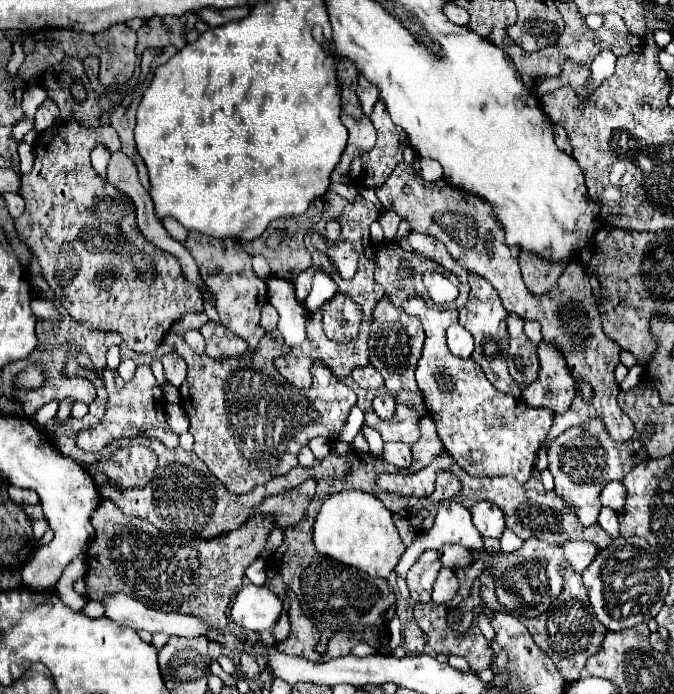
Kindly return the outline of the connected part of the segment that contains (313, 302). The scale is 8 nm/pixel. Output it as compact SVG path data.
M315 274L313 278L313 288L309 292L309 296L305 298L303 306L309 310L309 312L315 312L323 302L327 302L331 296L335 296L337 292L337 286L333 282L333 278L325 276L325 274Z

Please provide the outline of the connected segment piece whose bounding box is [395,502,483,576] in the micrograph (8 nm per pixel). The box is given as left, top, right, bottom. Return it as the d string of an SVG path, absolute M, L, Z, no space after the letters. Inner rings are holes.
M449 502L443 504L437 510L435 522L431 526L431 530L427 530L425 534L417 534L413 544L405 550L405 554L401 556L395 572L405 576L407 570L411 568L411 564L427 550L441 550L443 544L461 544L465 548L479 548L483 550L483 538L479 536L473 520L471 520L471 512L459 504L459 502Z

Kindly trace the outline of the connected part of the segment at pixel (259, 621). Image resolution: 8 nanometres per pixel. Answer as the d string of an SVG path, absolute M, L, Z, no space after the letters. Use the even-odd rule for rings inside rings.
M247 584L235 596L231 616L245 630L263 632L271 628L283 610L283 602L265 586Z

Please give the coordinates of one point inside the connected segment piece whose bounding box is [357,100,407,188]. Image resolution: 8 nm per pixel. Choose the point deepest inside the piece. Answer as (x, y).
(377, 164)

